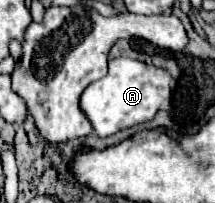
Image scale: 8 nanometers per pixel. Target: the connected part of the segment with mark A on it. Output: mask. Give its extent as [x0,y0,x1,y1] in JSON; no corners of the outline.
[80,58,174,138]

